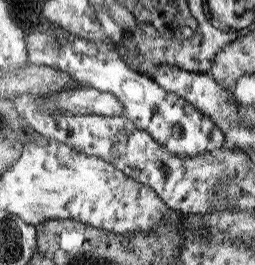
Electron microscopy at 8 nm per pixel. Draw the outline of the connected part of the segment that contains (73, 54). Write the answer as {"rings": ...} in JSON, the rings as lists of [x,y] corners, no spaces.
{"rings":[[[54,25],[52,31],[27,35],[26,46],[31,63],[58,68],[77,81],[79,86],[114,94],[123,103],[122,116],[133,121],[135,128],[149,133],[171,156],[193,158],[219,150],[226,143],[221,129],[215,127],[210,118],[178,94],[167,92],[150,77],[129,68],[116,49],[105,42],[74,38],[69,31]]]}

